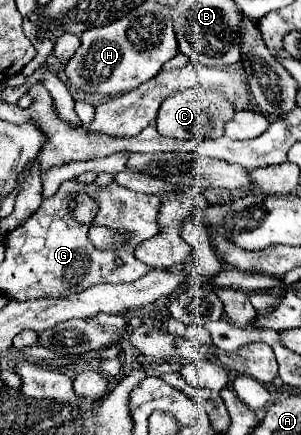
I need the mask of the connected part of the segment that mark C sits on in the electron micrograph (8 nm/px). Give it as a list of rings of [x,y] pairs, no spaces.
[[[185,90],[185,92],[171,94],[163,102],[163,106],[157,114],[157,132],[161,136],[179,138],[179,140],[219,138],[219,136],[223,136],[223,128],[233,118],[233,114],[235,114],[235,108],[229,102],[225,102],[225,98],[221,98],[221,94],[203,92],[203,90]]]

